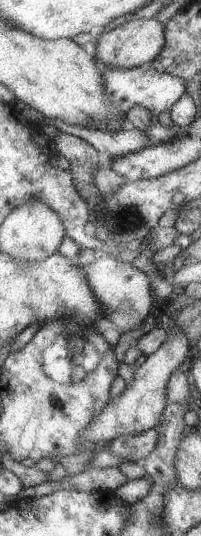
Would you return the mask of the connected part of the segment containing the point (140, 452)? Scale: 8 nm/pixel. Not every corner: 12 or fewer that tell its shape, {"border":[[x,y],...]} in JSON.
{"border":[[151,428],[112,439],[108,450],[142,462],[157,445]]}

